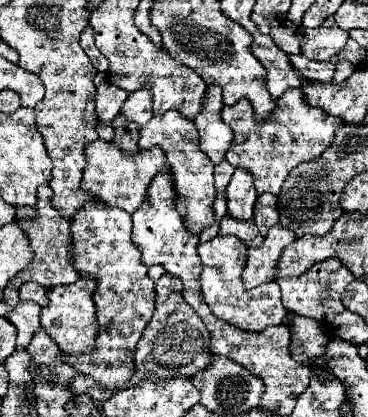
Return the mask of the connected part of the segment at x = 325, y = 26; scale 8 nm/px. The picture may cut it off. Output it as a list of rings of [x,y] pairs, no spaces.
[[[332,17],[326,19],[326,23],[322,23],[320,27],[310,31],[300,27],[298,37],[300,37],[302,55],[308,59],[318,59],[318,61],[334,59],[348,41],[348,33],[342,31]]]

